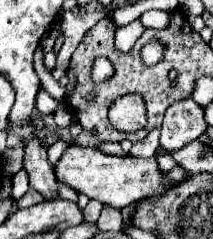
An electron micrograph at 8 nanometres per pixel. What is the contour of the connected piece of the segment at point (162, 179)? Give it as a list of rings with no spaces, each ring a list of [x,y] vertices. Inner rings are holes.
[[[70,145],[60,161],[54,167],[58,183],[64,183],[72,187],[78,193],[88,195],[90,199],[98,199],[104,205],[112,205],[116,209],[122,209],[134,201],[140,201],[142,197],[162,195],[166,193],[172,183],[168,177],[158,169],[156,159],[140,159],[140,157],[118,157],[118,155],[106,155],[98,149]]]

